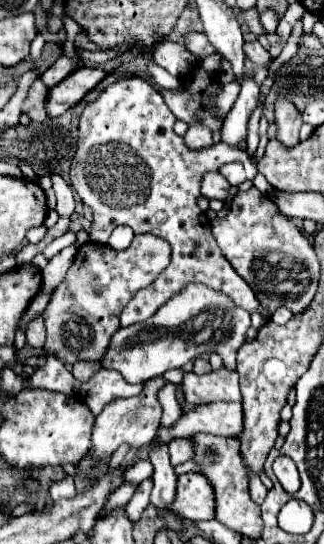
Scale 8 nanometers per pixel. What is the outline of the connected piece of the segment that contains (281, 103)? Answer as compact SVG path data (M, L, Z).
M280 97L276 101L276 115L274 115L274 123L278 125L276 131L276 141L282 143L284 147L292 149L294 145L300 143L298 139L298 131L302 125L302 115L296 111L296 107L286 101L284 97Z

